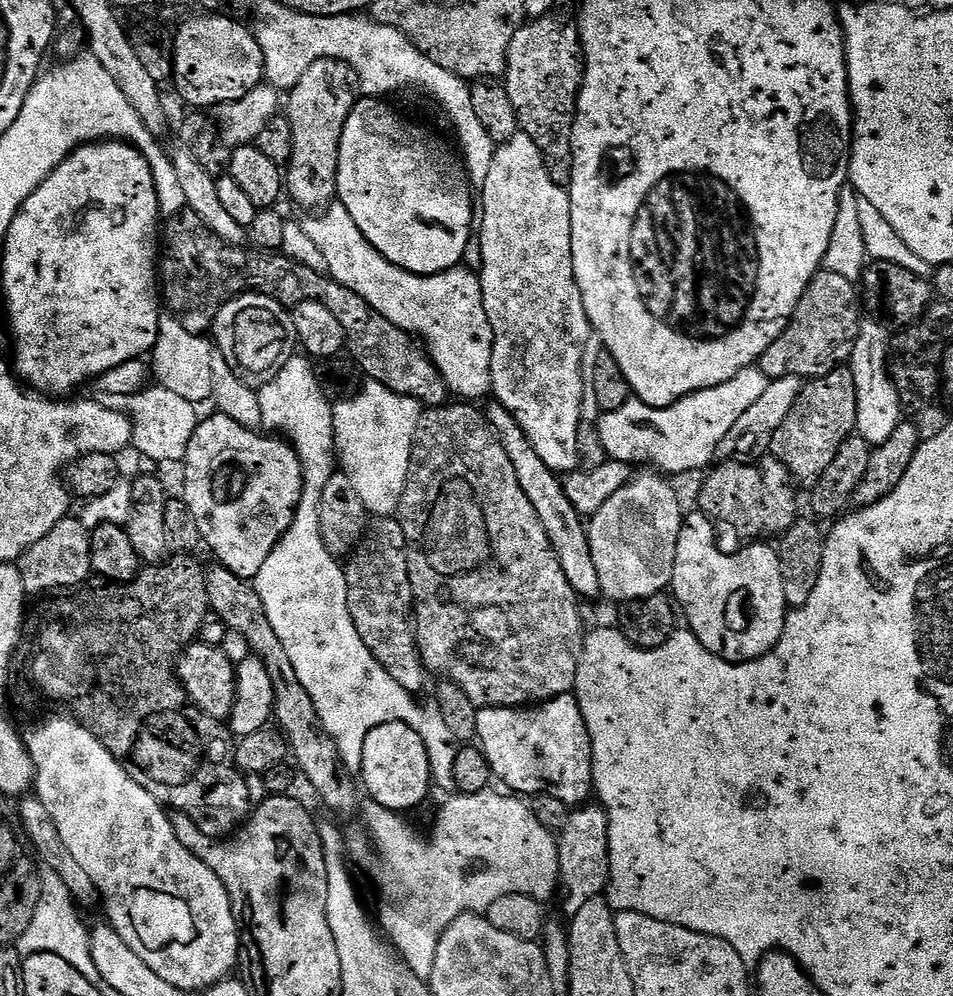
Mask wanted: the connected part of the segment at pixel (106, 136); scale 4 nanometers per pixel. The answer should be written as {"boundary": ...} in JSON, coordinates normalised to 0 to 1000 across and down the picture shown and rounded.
{"boundary":[[[85,54],[62,66],[64,68],[50,73],[47,71],[39,79],[23,106],[23,114],[19,114],[15,127],[10,127],[10,131],[2,138],[3,144],[25,145],[27,156],[39,156],[37,178],[39,182],[48,180],[75,153],[90,145],[125,141],[137,145],[153,158],[162,157],[169,152],[169,142],[153,129],[153,122],[145,116],[144,110],[141,110],[123,83],[115,78],[114,71],[103,62],[102,58],[95,54]]]}

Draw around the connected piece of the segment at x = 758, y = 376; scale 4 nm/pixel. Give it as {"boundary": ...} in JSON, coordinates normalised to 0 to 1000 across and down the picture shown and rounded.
{"boundary":[[[790,367],[775,372],[766,384],[717,398],[703,409],[686,410],[673,402],[660,400],[647,414],[630,419],[630,446],[641,461],[654,462],[656,466],[680,464],[679,467],[698,475],[714,474],[718,468],[727,471],[729,466],[742,471],[752,456],[747,453],[747,446],[735,446],[735,450],[730,450],[730,442],[753,442],[757,445],[776,418],[802,396],[806,385],[807,381],[796,368]]]}

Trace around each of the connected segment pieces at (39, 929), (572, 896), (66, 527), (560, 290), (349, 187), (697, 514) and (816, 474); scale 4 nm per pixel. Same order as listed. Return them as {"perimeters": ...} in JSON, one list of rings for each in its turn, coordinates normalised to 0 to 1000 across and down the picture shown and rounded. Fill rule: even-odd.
{"perimeters":[[[[49,874],[43,879],[45,886],[44,899],[37,911],[36,920],[27,937],[17,945],[17,956],[21,961],[35,960],[37,957],[57,957],[69,966],[89,966],[92,972],[98,971],[98,958],[95,954],[95,939],[89,932],[82,918],[83,913],[75,901],[69,890],[63,885],[59,877]],[[86,965],[86,966],[85,966]]],[[[612,808],[603,812],[587,836],[588,890],[593,894],[592,914],[595,921],[607,916],[619,904],[626,903],[638,891],[639,861],[636,860],[636,844],[639,841],[639,821],[631,808]]],[[[79,517],[67,519],[48,540],[36,544],[31,552],[21,559],[19,571],[25,591],[30,599],[42,598],[45,594],[55,594],[58,590],[63,592],[80,592],[89,585],[91,578],[98,577],[97,572],[97,540],[94,530],[84,522],[79,522]]],[[[545,133],[522,148],[504,197],[508,215],[502,229],[506,263],[503,278],[508,309],[517,331],[515,397],[542,421],[565,459],[579,474],[605,473],[610,466],[604,445],[609,442],[613,413],[611,355],[623,334],[602,275],[597,196],[579,181],[563,145]]],[[[382,96],[375,99],[359,131],[353,188],[355,202],[367,213],[384,242],[413,267],[445,277],[470,272],[487,261],[487,252],[497,241],[497,190],[484,158],[480,154],[478,157],[443,126],[419,116],[407,102],[393,96]]],[[[733,512],[721,515],[711,536],[710,560],[703,594],[708,605],[716,611],[716,618],[722,621],[721,630],[730,638],[732,645],[745,657],[764,663],[767,667],[782,667],[809,655],[823,636],[823,623],[829,613],[828,600],[822,592],[821,572],[817,568],[817,553],[806,544],[789,544],[778,554],[763,558],[751,547],[748,523]]],[[[878,367],[875,371],[849,381],[843,387],[829,416],[809,436],[809,457],[827,469],[832,483],[841,487],[856,487],[884,446],[898,434],[899,420],[900,401],[896,378],[890,367]]]]}

